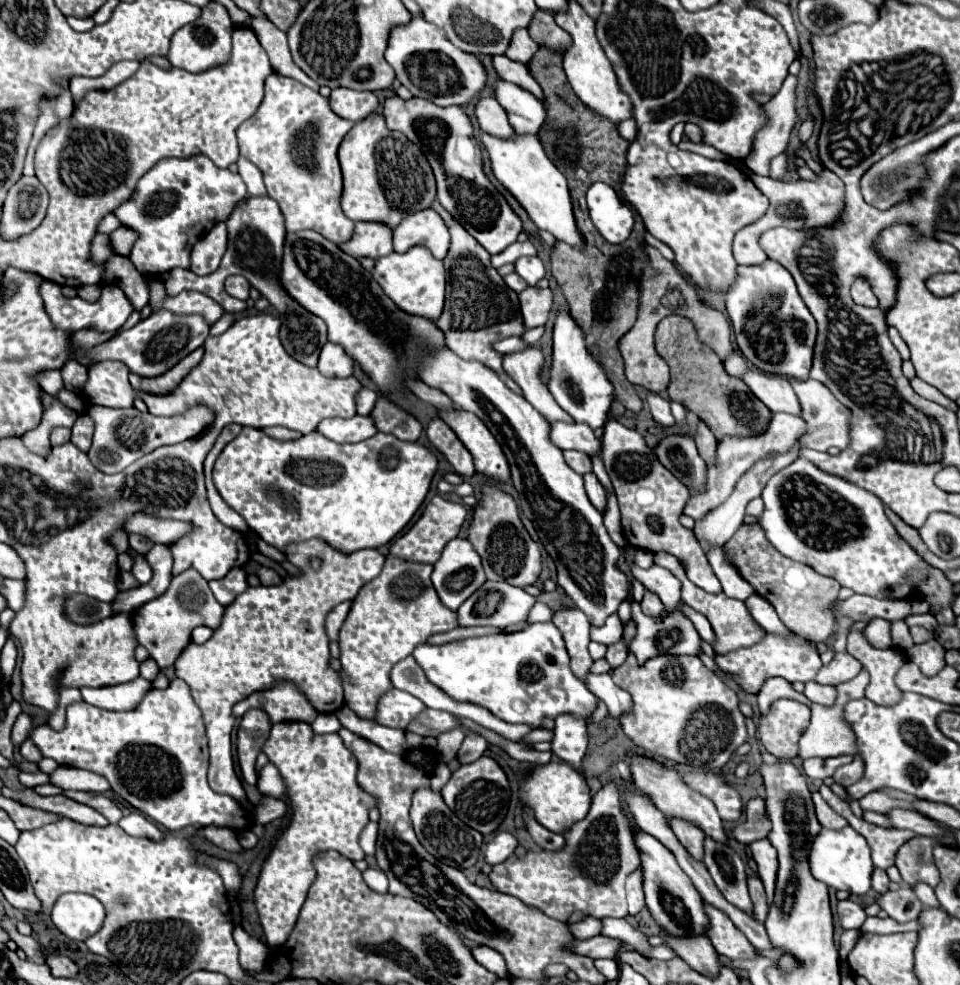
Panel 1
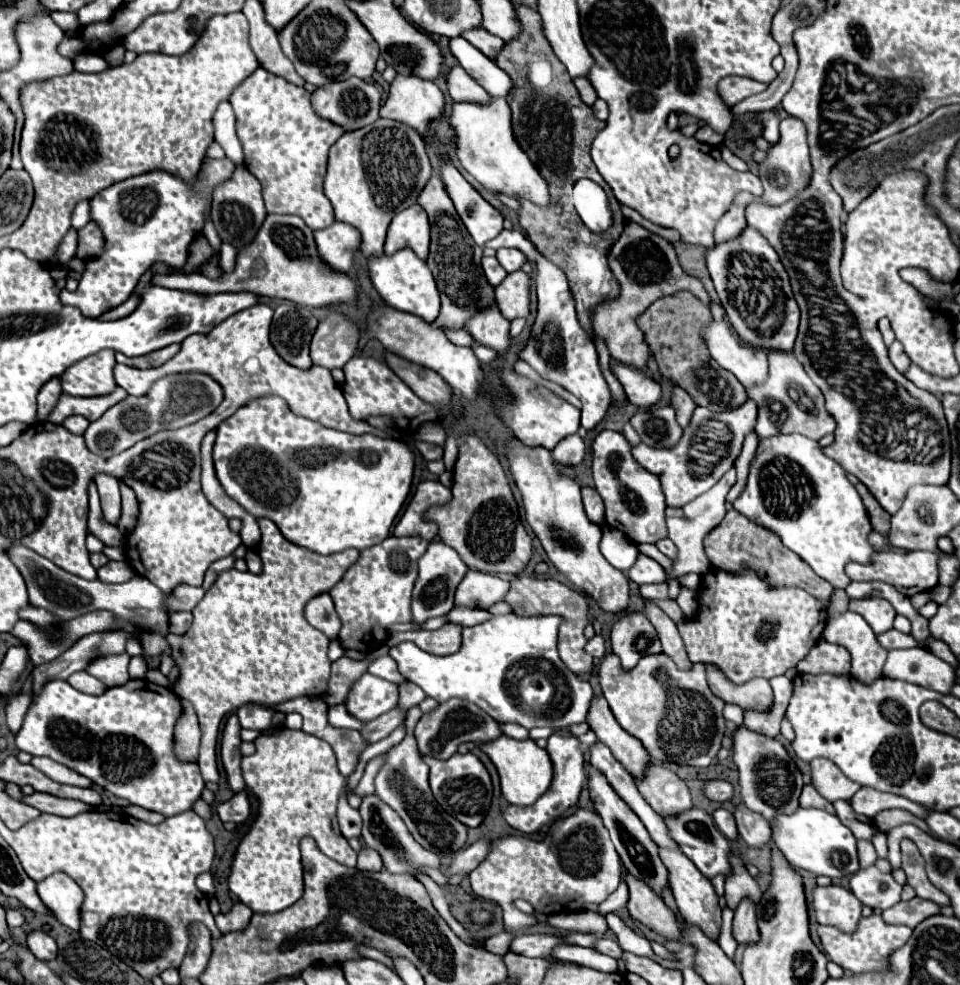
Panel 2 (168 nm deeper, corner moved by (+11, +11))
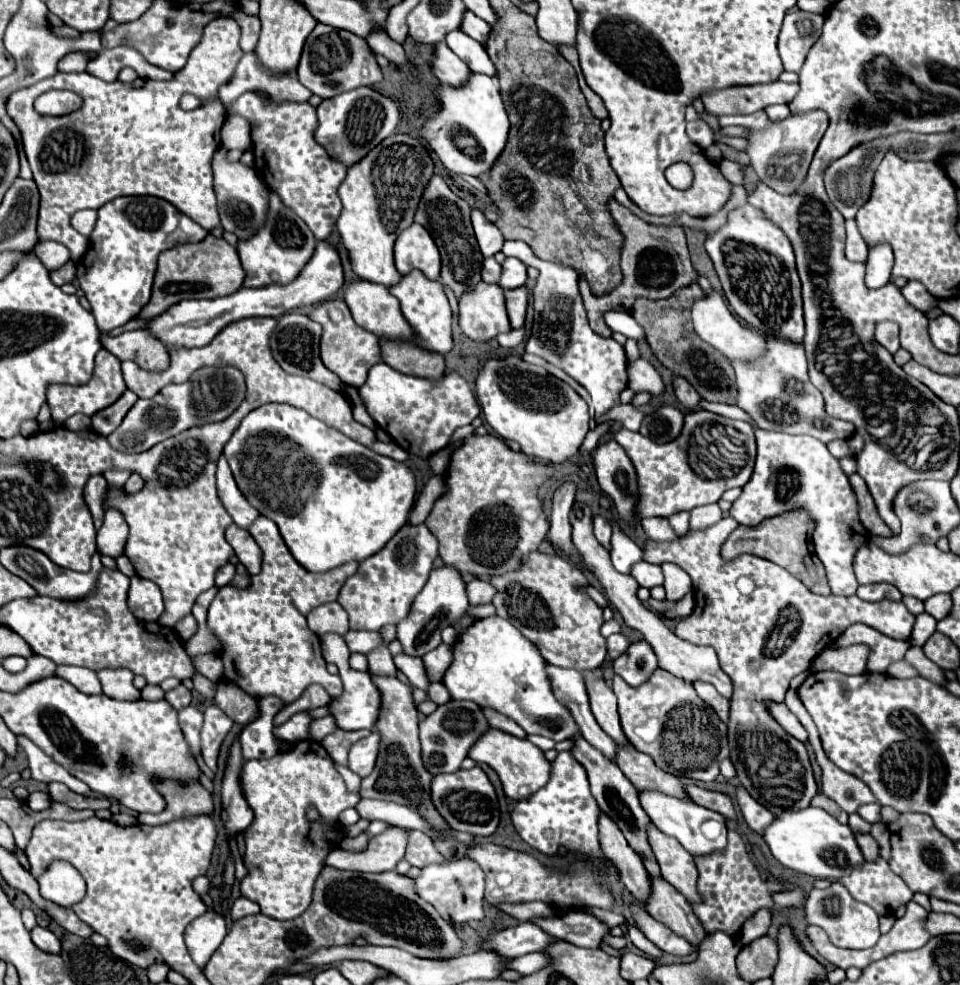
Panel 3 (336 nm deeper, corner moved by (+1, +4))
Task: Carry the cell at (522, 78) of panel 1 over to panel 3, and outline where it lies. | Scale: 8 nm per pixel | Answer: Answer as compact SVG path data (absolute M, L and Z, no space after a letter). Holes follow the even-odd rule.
M465 12L465 20L463 20L463 24L461 24L461 30L467 34L467 36L471 36L473 40L477 40L477 42L487 42L487 38L489 38L489 34L491 34L491 26L485 22L485 20L481 20L481 18L477 18L473 12Z

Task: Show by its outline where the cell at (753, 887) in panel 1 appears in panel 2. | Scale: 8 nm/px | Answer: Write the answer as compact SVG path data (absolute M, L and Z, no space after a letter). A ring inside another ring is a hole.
M743 899L735 911L733 919L733 937L739 945L753 945L759 941L759 927L755 905L749 899Z

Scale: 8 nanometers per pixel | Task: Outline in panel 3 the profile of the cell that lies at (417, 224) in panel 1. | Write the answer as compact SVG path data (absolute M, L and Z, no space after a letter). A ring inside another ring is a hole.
M411 224L395 242L395 266L399 274L407 274L413 268L419 268L427 278L439 278L439 250L431 234L421 224Z

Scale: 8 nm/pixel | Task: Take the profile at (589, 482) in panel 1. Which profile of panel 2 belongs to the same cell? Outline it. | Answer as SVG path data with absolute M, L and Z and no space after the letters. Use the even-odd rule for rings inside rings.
M583 487L583 507L585 507L587 519L591 519L591 523L603 525L603 499L595 489Z

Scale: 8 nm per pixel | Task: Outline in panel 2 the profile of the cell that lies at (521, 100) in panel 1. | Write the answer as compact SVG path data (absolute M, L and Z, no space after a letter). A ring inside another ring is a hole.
M463 37L449 39L449 49L459 61L459 65L489 93L495 97L507 97L507 91L511 91L511 79L505 75L503 69L499 69L489 57L485 57L477 47L473 47Z

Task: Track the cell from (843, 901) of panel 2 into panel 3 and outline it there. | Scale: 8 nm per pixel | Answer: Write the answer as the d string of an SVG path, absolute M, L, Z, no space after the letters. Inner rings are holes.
M833 882L827 890L811 890L807 898L807 922L823 928L835 946L851 950L871 948L881 936L877 912L871 906L857 902L841 882Z

